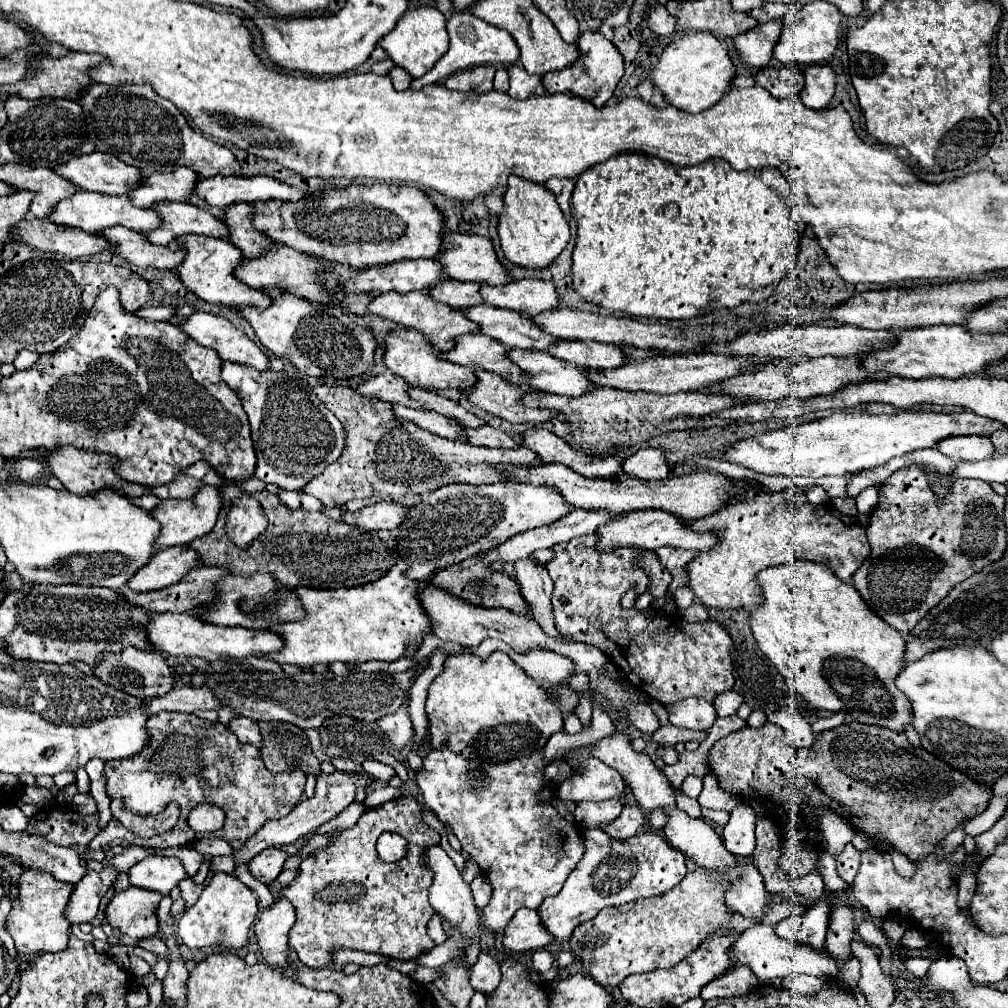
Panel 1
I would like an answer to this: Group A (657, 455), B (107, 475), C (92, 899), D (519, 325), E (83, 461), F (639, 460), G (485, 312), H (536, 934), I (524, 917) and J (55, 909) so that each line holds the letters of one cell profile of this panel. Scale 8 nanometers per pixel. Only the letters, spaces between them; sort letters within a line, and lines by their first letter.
A F
B E
C
D G
H I
J

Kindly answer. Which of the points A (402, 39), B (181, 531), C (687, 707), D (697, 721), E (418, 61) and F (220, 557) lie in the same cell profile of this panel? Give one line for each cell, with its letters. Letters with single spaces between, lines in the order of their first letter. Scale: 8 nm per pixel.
A E
B
C D
F

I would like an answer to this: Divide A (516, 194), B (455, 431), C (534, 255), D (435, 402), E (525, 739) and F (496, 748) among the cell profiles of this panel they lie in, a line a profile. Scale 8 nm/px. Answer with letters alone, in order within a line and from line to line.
A C
B
D
E F

